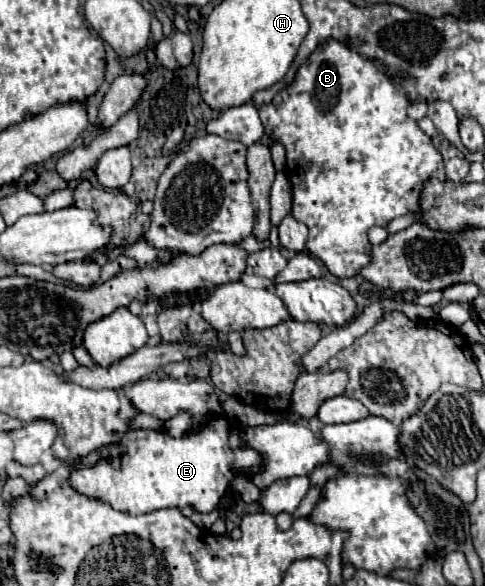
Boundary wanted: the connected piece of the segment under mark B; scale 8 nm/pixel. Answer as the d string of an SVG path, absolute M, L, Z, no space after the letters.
M329 38L319 44L305 64L301 64L295 80L269 104L259 108L265 132L285 146L285 176L293 190L291 216L309 228L307 252L319 258L337 278L353 278L371 262L373 246L367 238L369 228L387 228L393 218L417 208L423 184L431 178L441 182L447 180L439 148L417 122L407 116L407 106L407 96L389 80L389 76L379 72L371 60Z

